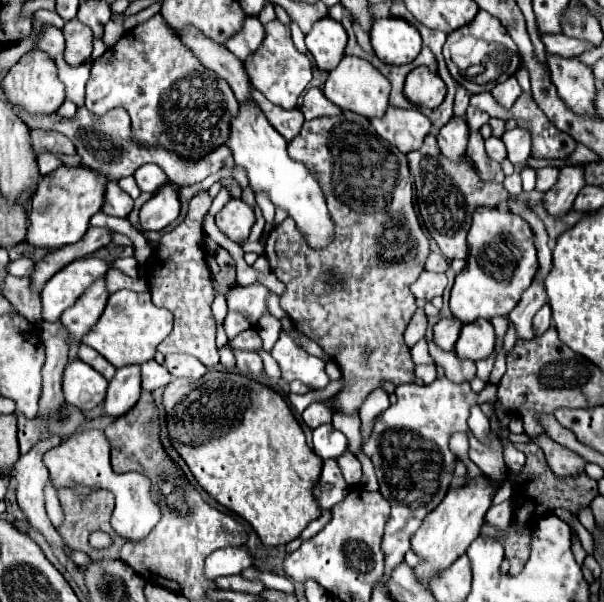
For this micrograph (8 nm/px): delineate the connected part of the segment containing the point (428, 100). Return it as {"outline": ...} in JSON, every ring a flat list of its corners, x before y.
{"outline":[[416,67,408,73,404,83,404,95,418,107,438,107,446,97,446,85,438,73,428,67]]}

